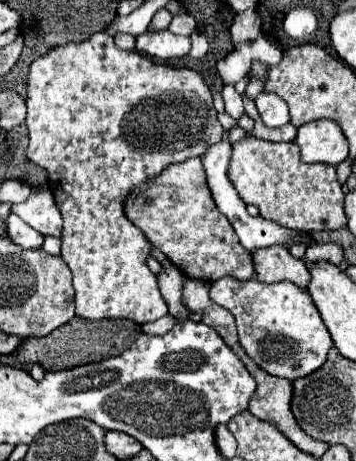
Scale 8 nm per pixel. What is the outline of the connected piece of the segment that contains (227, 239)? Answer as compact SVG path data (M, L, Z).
M199 157L171 165L155 177L155 181L145 181L133 189L125 203L125 213L185 277L205 283L213 283L221 277L235 277L239 281L255 277L251 253L243 249L227 217L219 213Z

